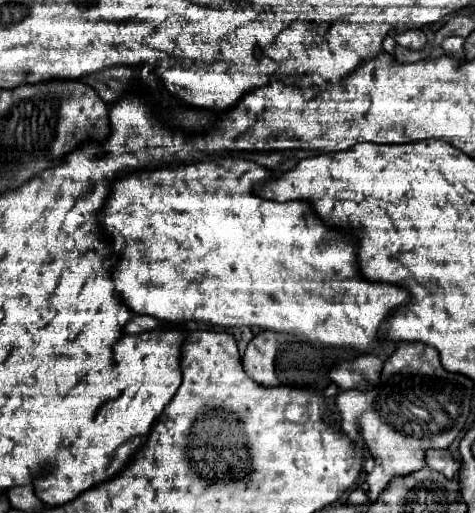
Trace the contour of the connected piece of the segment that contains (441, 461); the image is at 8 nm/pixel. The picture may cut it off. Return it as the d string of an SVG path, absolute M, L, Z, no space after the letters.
M429 449L429 453L425 453L425 467L435 469L445 477L455 477L459 471L459 463L449 455L449 451L441 449Z

